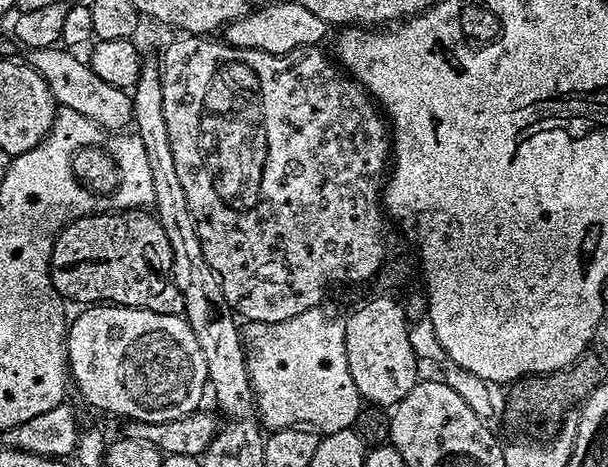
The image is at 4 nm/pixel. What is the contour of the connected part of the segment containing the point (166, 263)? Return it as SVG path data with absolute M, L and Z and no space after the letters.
M144 208L94 211L66 224L53 240L49 259L49 282L54 293L65 300L74 300L77 306L99 303L122 304L128 308L155 310L155 314L180 316L184 313L183 296L172 278L171 242L164 233L156 215Z

